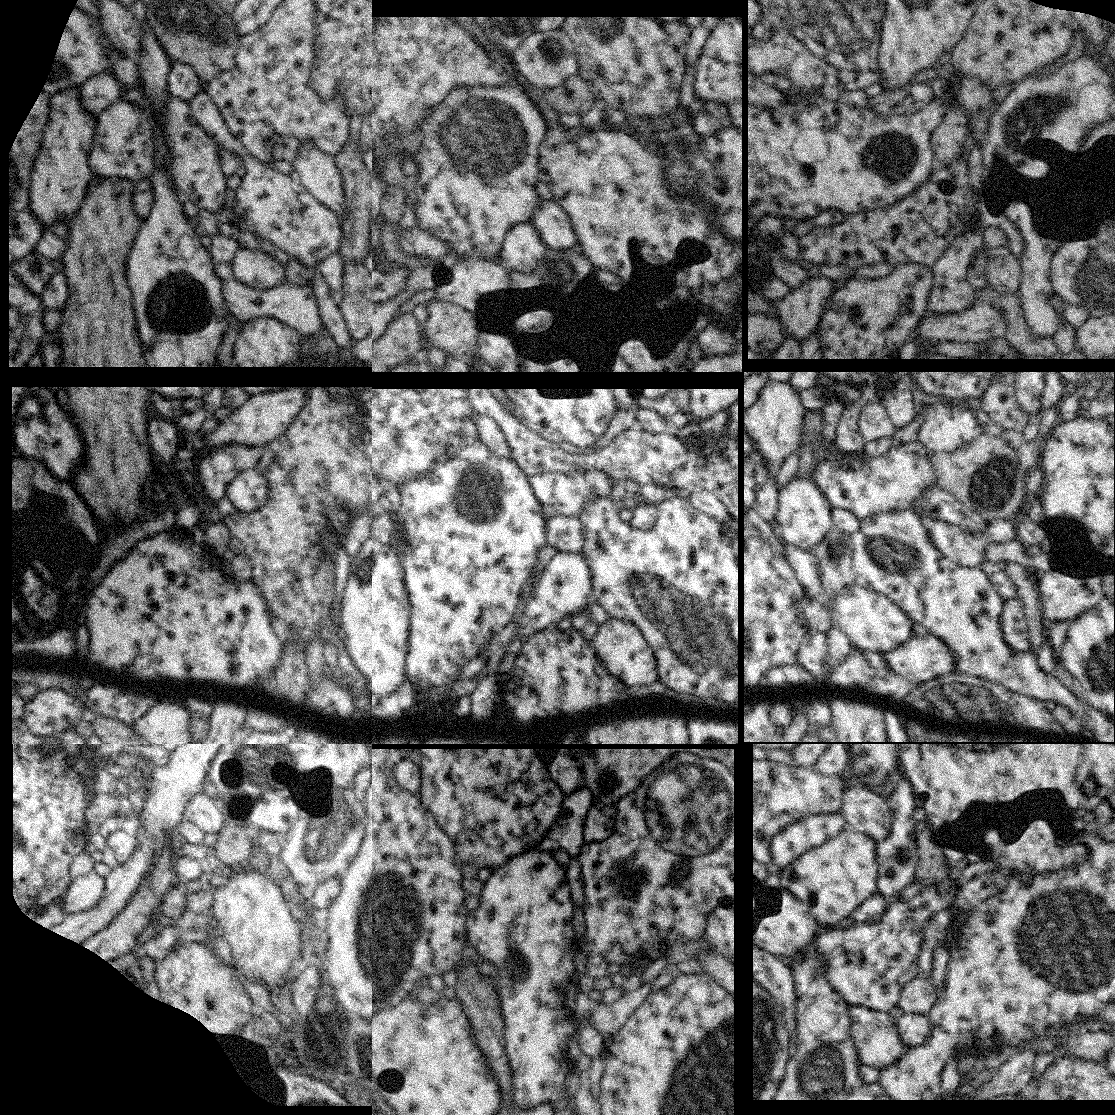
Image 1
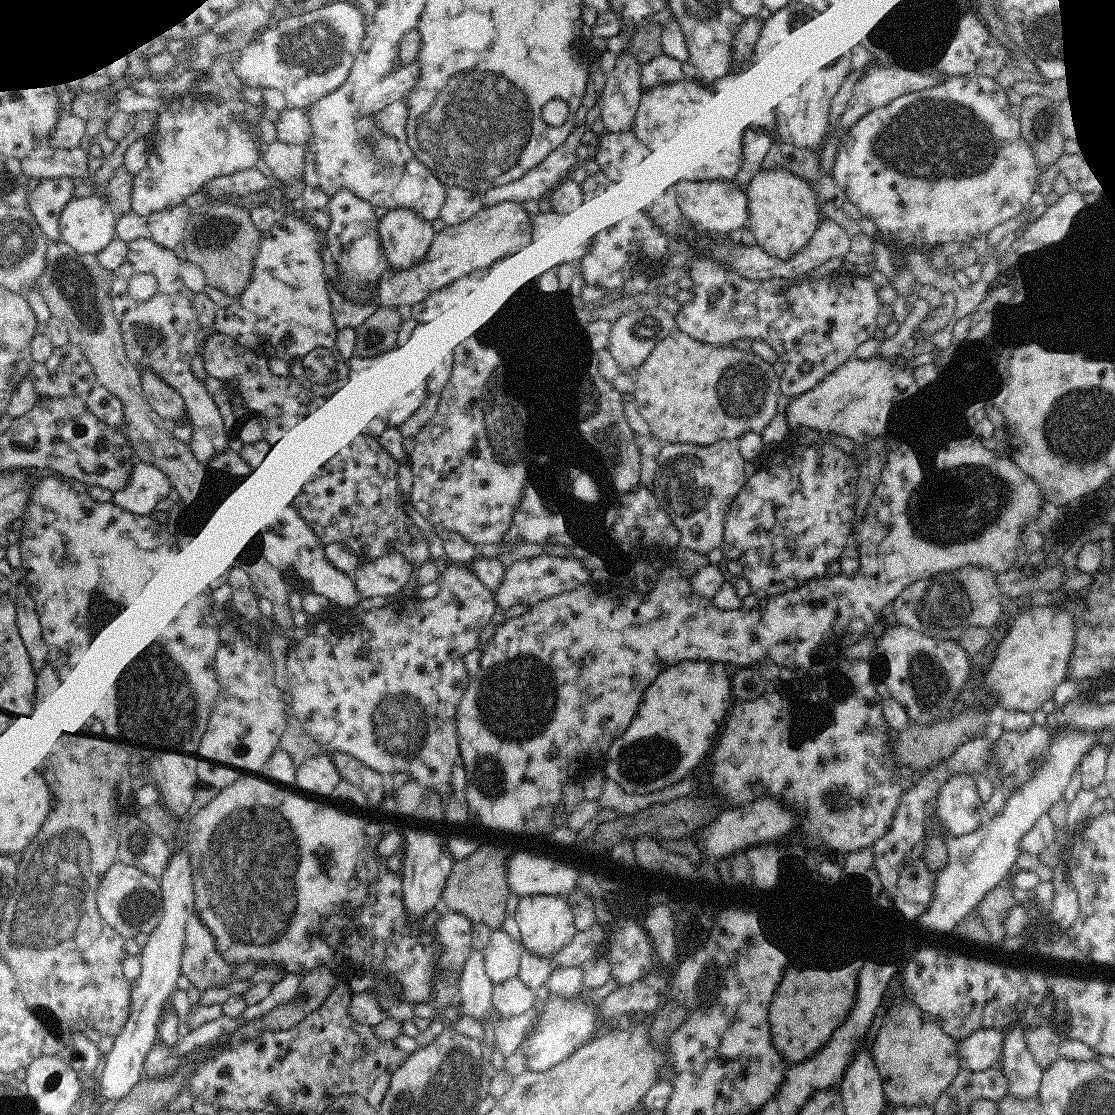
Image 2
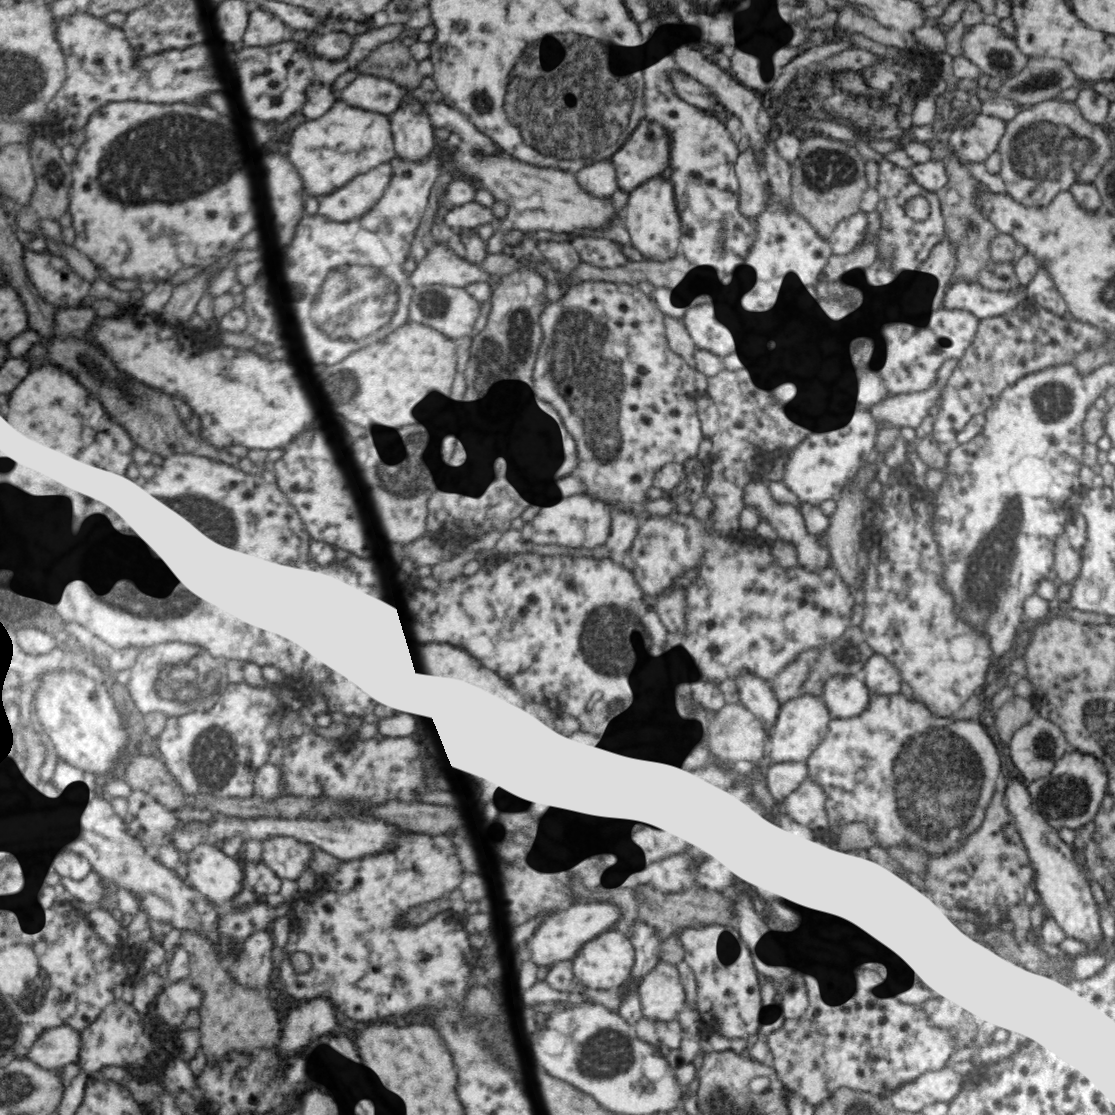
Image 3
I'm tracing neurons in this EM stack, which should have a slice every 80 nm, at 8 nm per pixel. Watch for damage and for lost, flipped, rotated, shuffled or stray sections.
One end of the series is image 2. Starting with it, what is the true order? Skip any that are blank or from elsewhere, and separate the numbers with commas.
2, 3, 1

